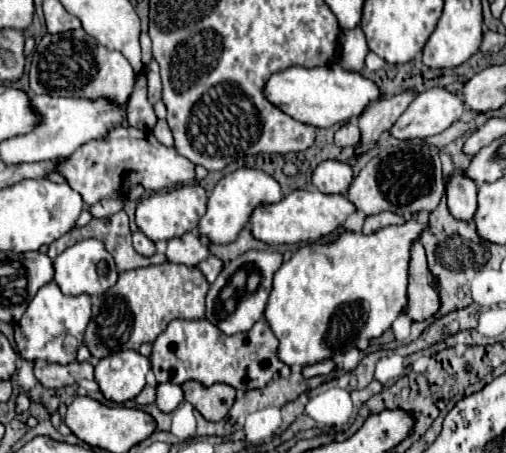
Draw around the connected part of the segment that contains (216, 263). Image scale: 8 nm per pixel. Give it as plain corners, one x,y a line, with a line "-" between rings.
209,256
209,258
205,258
203,262
199,262
195,268
205,274
205,278
207,278
209,284
213,284
215,278
217,278
217,274
219,274
221,268
223,268
223,262
221,262
219,258
215,258
215,256

